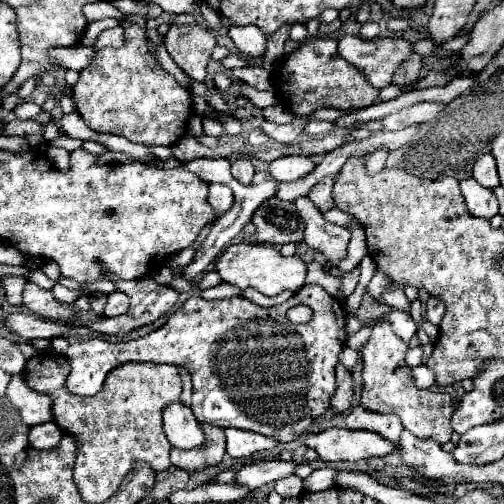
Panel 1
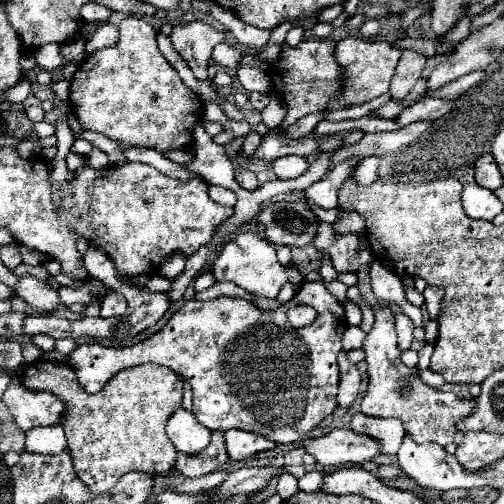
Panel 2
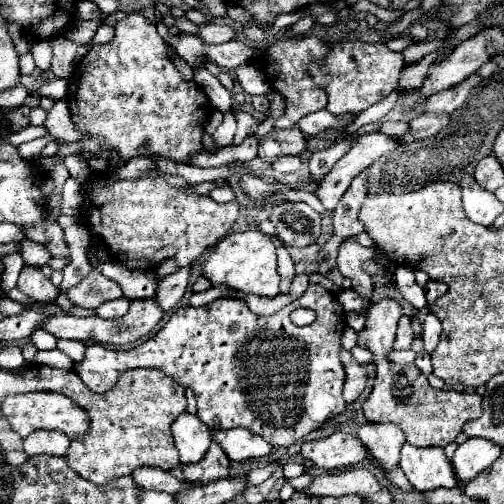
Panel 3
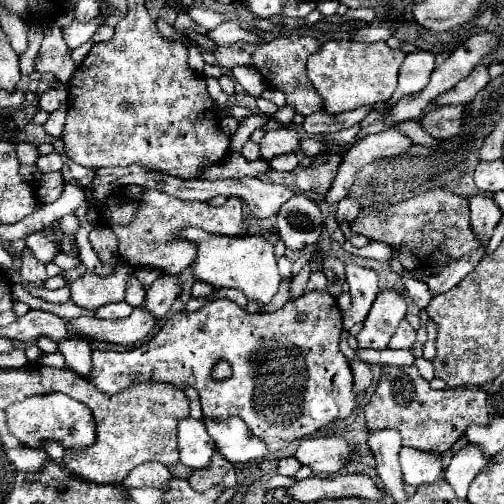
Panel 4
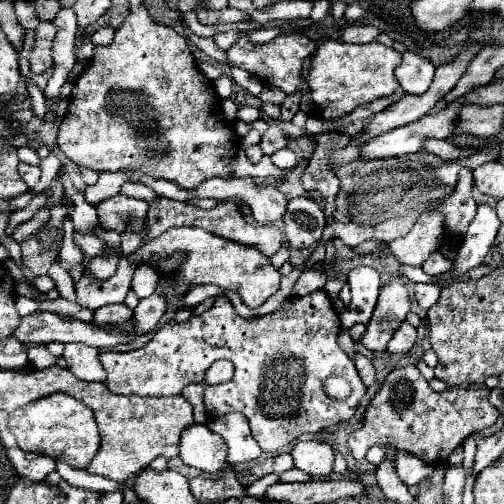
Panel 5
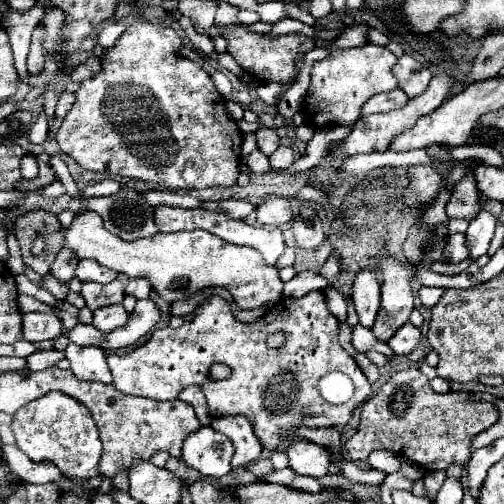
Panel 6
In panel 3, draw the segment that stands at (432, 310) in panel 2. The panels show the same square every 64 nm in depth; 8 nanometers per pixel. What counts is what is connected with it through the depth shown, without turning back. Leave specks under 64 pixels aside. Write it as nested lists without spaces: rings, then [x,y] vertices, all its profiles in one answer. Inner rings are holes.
[[[430,280],[430,282],[424,286],[424,290],[426,290],[428,306],[432,306],[432,304],[436,302],[436,298],[440,298],[442,294],[446,294],[448,286],[446,286],[446,284],[442,284],[442,282],[434,282],[434,280]]]

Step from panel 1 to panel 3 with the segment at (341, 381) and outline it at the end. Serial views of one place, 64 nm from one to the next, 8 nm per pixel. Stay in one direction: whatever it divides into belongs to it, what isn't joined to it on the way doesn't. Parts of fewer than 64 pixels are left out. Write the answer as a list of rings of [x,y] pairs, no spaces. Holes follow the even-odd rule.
[[[348,350],[340,352],[340,360],[344,364],[344,372],[346,372],[346,380],[344,380],[344,400],[356,402],[356,398],[362,394],[364,386],[366,386],[366,370],[362,364],[358,364],[352,354]]]

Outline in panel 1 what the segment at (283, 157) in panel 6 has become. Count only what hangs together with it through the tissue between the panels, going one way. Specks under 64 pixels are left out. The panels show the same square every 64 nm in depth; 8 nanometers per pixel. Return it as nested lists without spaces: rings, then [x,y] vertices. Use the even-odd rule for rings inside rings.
[[[284,156],[274,162],[270,162],[270,174],[274,180],[284,182],[284,180],[298,180],[306,176],[308,172],[314,170],[314,160],[308,156]]]

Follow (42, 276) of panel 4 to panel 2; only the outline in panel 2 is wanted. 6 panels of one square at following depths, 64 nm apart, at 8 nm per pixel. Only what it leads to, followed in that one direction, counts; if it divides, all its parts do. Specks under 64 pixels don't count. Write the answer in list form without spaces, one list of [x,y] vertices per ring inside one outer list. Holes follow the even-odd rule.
[[[34,276],[20,278],[20,282],[16,284],[16,294],[38,312],[52,312],[56,308],[58,292],[46,286],[46,282],[40,278]]]

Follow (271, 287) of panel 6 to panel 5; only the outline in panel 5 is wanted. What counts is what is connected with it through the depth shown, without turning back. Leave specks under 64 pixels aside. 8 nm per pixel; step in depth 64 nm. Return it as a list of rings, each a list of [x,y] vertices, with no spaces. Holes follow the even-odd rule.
[[[180,226],[180,228],[172,228],[172,230],[164,232],[164,236],[146,242],[130,258],[130,262],[136,266],[150,264],[150,258],[154,254],[168,256],[174,250],[182,250],[188,254],[186,262],[176,272],[178,274],[178,288],[176,288],[178,292],[188,292],[192,286],[198,286],[198,284],[214,284],[214,286],[220,286],[224,290],[236,290],[248,308],[258,308],[280,286],[278,268],[274,268],[272,260],[268,256],[264,256],[260,250],[246,246],[246,244],[240,244],[240,242],[224,240],[220,236],[212,236],[210,232],[196,228],[196,226]],[[74,232],[74,242],[78,244],[78,248],[88,254],[88,256],[98,256],[104,252],[104,244],[94,236],[94,232],[88,232],[86,236]]]

